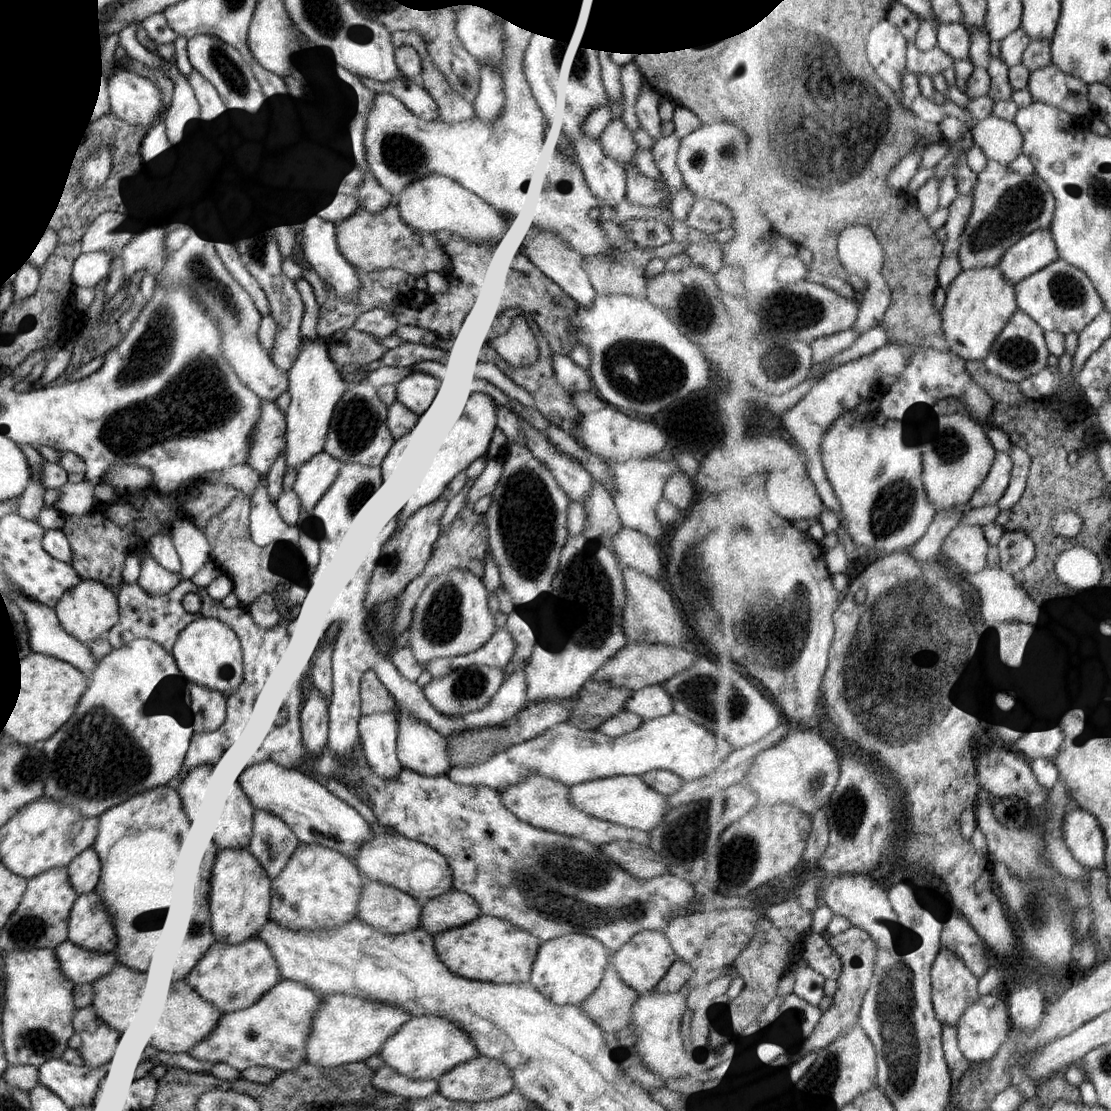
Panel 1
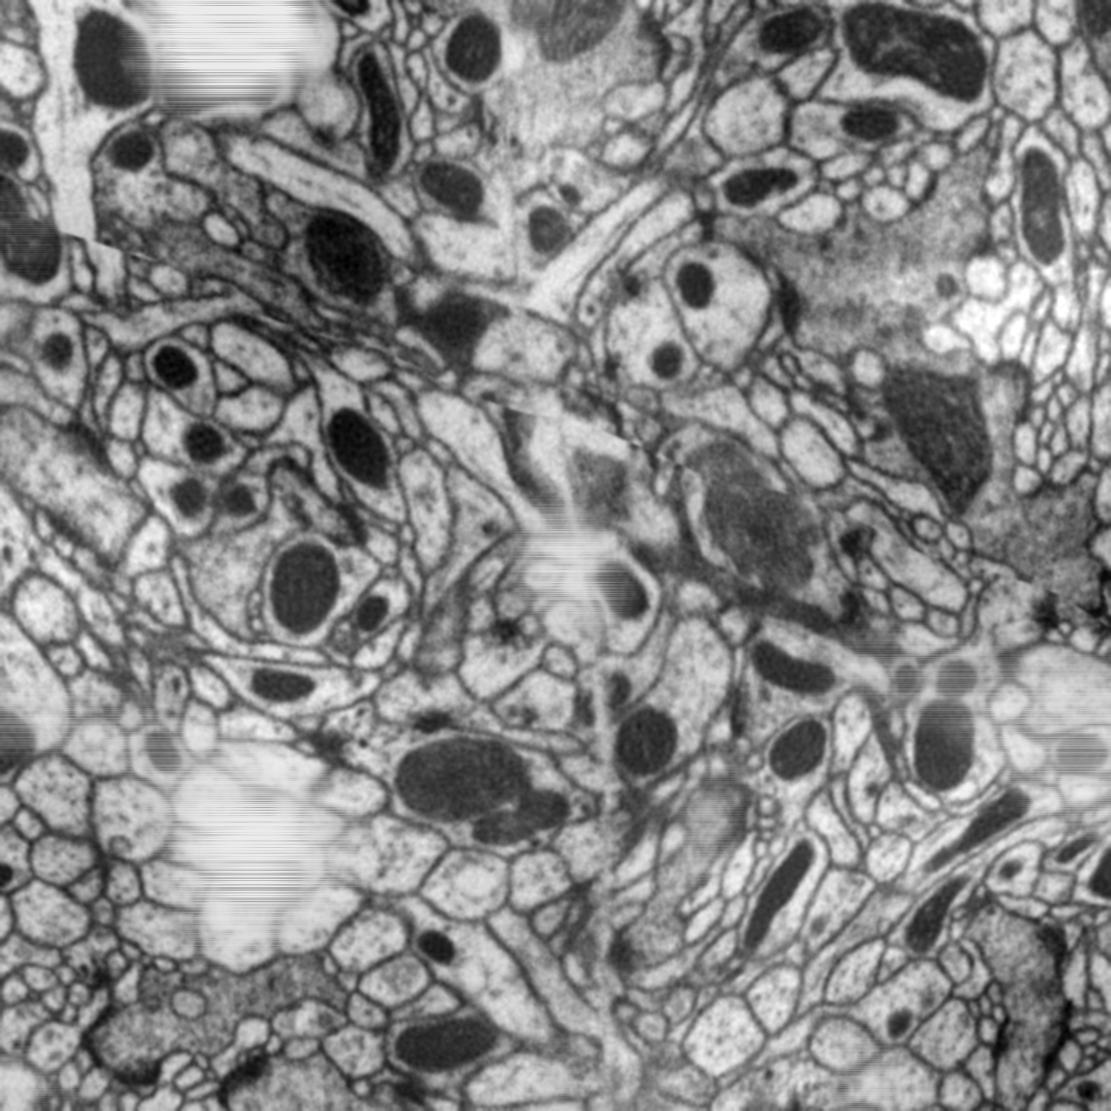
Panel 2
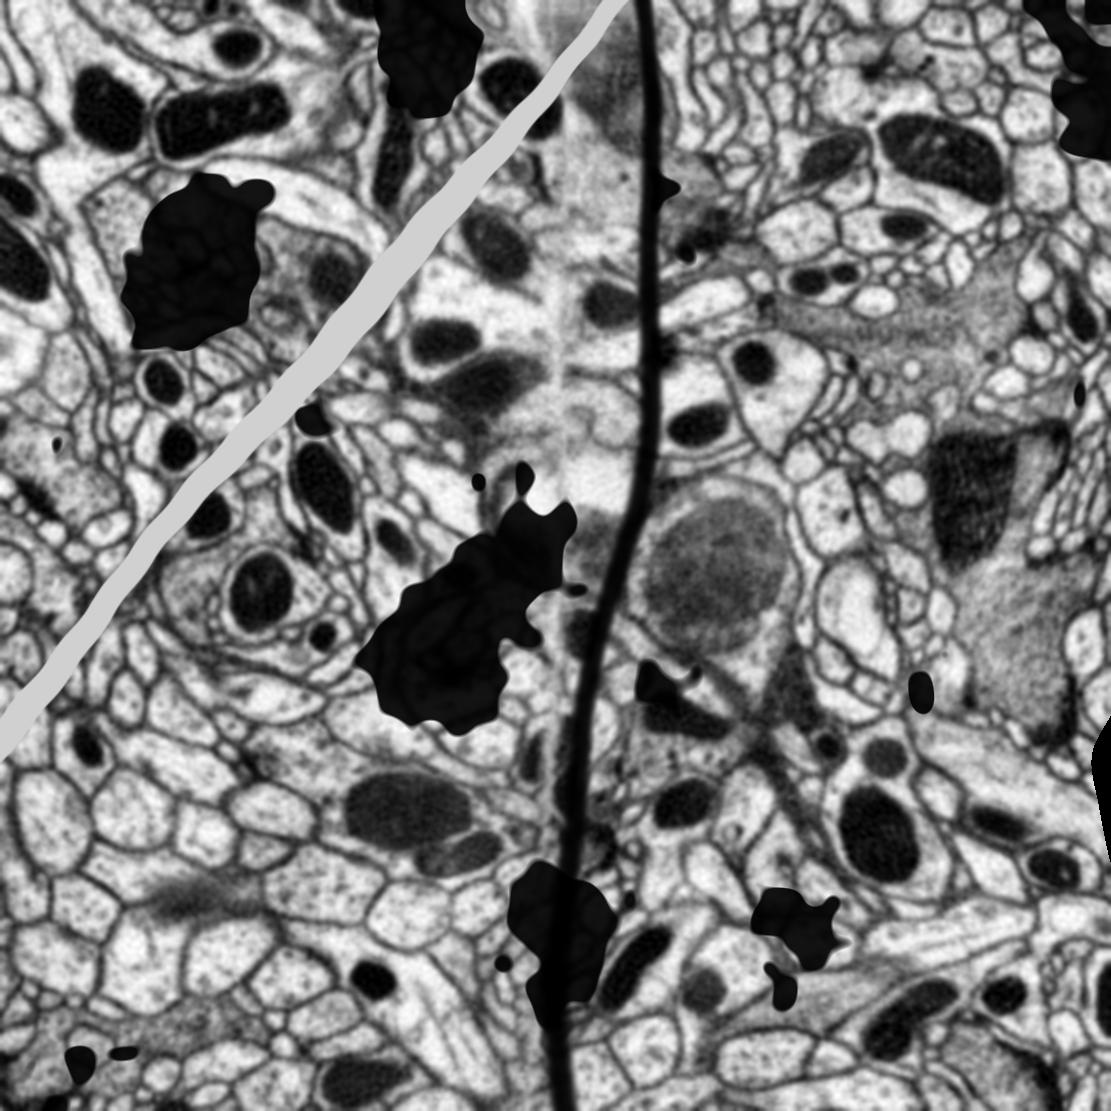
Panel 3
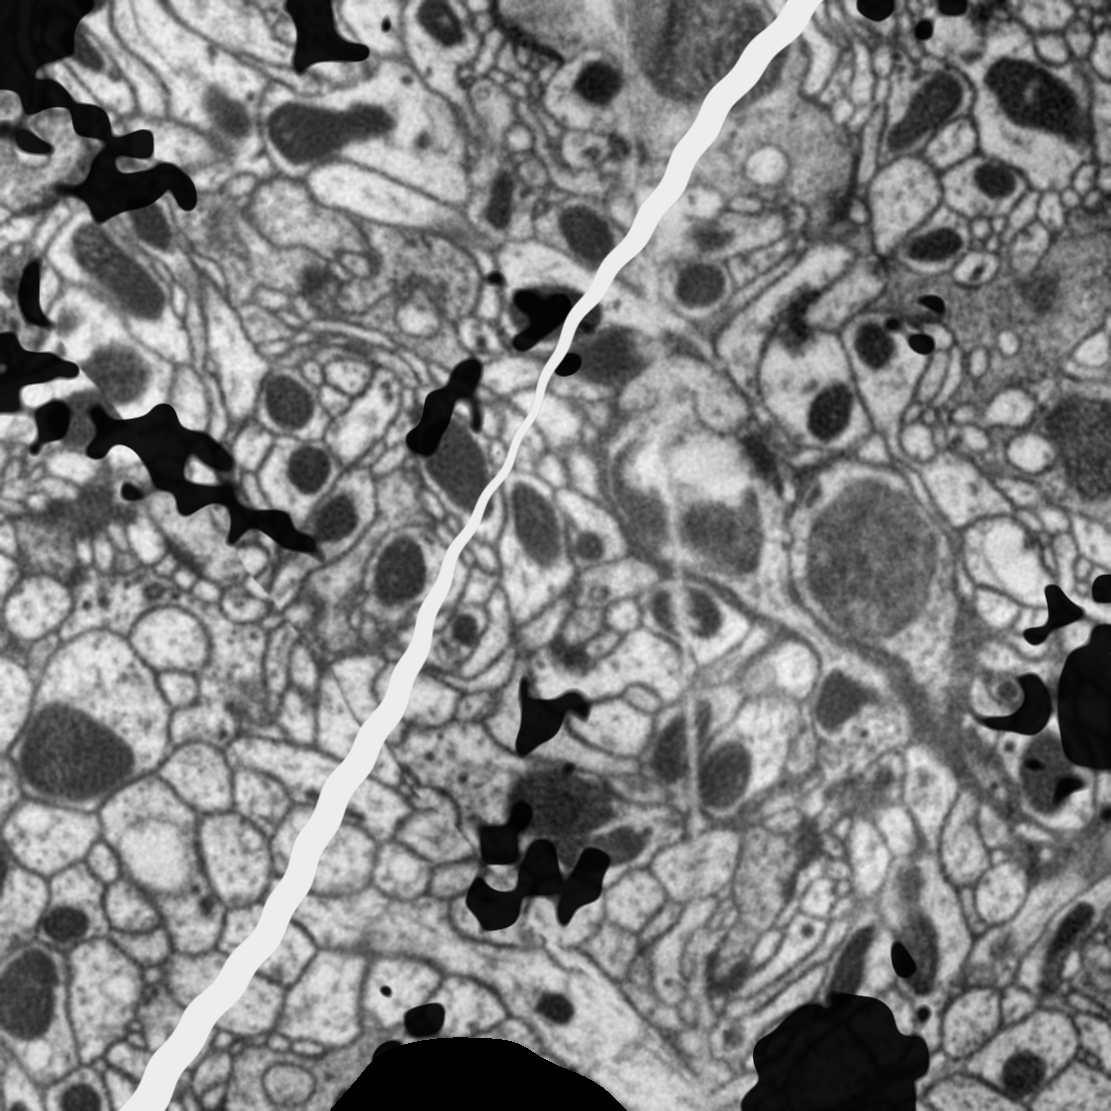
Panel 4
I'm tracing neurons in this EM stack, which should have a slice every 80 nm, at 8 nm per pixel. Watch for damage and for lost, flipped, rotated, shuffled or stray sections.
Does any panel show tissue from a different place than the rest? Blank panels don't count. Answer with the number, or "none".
none

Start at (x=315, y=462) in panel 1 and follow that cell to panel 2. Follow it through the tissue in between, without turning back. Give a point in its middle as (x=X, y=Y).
(x=125, y=413)

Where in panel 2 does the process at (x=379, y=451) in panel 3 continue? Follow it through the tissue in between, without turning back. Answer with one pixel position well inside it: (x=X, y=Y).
(x=402, y=400)

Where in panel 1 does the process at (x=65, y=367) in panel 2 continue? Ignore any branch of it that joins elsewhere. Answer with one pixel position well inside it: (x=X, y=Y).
(x=268, y=436)

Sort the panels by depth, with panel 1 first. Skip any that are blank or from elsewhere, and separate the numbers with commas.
1, 4, 3, 2

